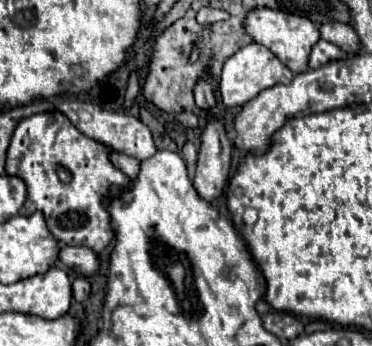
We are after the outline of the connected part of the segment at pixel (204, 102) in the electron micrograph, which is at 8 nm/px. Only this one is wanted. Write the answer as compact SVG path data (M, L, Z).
M211 79L207 81L199 81L195 85L195 103L203 109L209 109L215 105L215 97L213 97L213 89L211 89Z

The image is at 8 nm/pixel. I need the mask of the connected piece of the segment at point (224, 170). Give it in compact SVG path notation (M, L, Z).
M211 119L201 133L201 147L197 159L197 175L193 185L201 199L215 201L223 195L229 179L231 165L231 143L225 135L225 127L219 119Z

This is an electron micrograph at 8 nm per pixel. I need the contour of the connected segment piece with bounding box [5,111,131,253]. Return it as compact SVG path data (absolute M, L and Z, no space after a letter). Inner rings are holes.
M61 111L37 113L37 115L21 119L21 123L17 125L17 129L13 133L9 153L7 153L7 165L5 165L7 175L21 177L27 185L29 195L19 213L33 215L33 211L39 209L45 215L49 231L61 245L85 245L85 247L91 247L97 253L101 253L115 239L113 227L111 227L111 215L109 215L103 199L111 193L113 187L119 187L119 195L125 195L125 191L129 191L129 187L131 187L131 179L111 163L109 155L111 155L109 147L105 147L103 143L97 143L95 139L81 135L81 131L77 131L77 127L73 127L73 123ZM57 165L65 165L71 171L73 179L69 185L63 185L59 181L59 177L55 173Z

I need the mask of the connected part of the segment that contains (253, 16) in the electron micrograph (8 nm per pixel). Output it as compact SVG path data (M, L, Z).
M253 9L247 15L247 33L261 45L269 47L293 73L305 73L309 69L309 53L321 39L319 29L305 17L289 15L275 9Z

